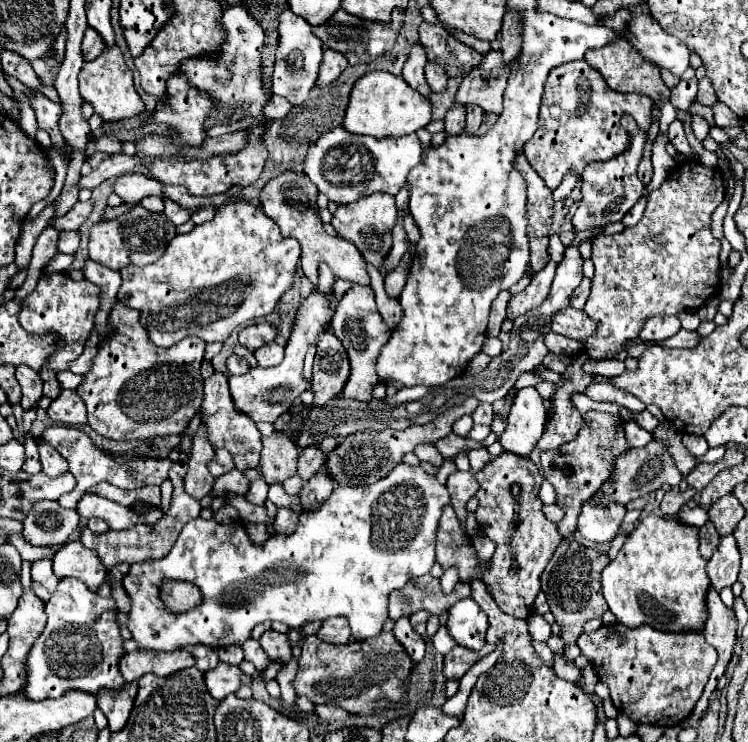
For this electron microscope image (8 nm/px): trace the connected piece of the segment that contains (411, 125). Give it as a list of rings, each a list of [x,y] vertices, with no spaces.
[[[372,71],[356,81],[352,89],[348,111],[344,117],[344,129],[350,133],[380,137],[402,137],[410,135],[432,121],[432,103],[428,97],[412,89],[404,77],[386,71]]]

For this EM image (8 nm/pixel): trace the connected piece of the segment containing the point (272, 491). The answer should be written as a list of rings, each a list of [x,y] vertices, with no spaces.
[[[272,483],[272,485],[268,485],[270,489],[268,489],[268,499],[272,501],[272,503],[276,503],[278,507],[284,507],[284,509],[292,509],[292,511],[302,511],[302,507],[300,507],[300,499],[298,497],[292,497],[292,495],[288,495],[286,491],[284,491],[284,487],[282,487],[282,483]]]

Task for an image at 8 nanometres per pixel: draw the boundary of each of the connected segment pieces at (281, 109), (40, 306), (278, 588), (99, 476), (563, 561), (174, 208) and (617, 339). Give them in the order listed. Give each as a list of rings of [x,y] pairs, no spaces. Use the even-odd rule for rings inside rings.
[[[273,95],[270,103],[264,108],[264,114],[272,120],[283,119],[291,109],[292,105],[284,97]]]
[[[46,273],[40,277],[36,289],[26,297],[26,303],[20,311],[22,327],[30,333],[54,331],[60,333],[66,341],[64,347],[60,347],[56,355],[52,355],[52,359],[44,365],[44,371],[40,371],[40,377],[44,379],[44,395],[50,399],[56,399],[60,395],[60,383],[56,379],[56,373],[68,369],[68,363],[76,359],[84,349],[84,341],[94,327],[94,318],[99,308],[93,296],[99,294],[98,287],[96,285],[93,287],[93,283],[86,279],[72,281],[64,273]]]
[[[400,463],[376,483],[336,485],[332,495],[316,511],[300,513],[298,527],[292,535],[272,535],[264,545],[252,543],[242,523],[224,525],[216,523],[214,519],[192,519],[184,525],[178,541],[166,557],[134,563],[124,577],[122,585],[132,599],[128,623],[132,639],[136,639],[142,649],[176,651],[186,645],[208,645],[216,649],[244,643],[252,629],[262,621],[282,621],[288,627],[300,627],[306,621],[324,621],[332,615],[346,615],[358,641],[374,637],[382,631],[382,625],[388,619],[386,607],[390,591],[404,587],[408,581],[422,577],[432,569],[436,531],[446,505],[450,505],[450,491],[446,485],[442,485],[434,475],[428,475],[422,467]],[[162,579],[182,579],[196,583],[204,593],[204,603],[188,613],[170,613],[158,595]],[[250,581],[258,583],[248,599],[224,599],[228,593],[238,591],[242,583]]]
[[[54,425],[54,427],[48,427],[40,437],[48,439],[48,443],[52,443],[52,447],[68,461],[70,471],[76,477],[75,489],[58,499],[58,503],[64,509],[76,509],[78,501],[90,491],[90,487],[98,485],[102,481],[116,485],[120,489],[128,489],[128,491],[144,487],[144,485],[162,485],[168,479],[170,467],[174,465],[170,459],[154,459],[154,457],[140,457],[140,455],[134,459],[128,459],[128,463],[116,463],[116,459],[108,451],[98,447],[84,431],[74,429],[74,427],[56,427]]]
[[[570,537],[560,541],[554,557],[546,565],[542,575],[542,591],[548,597],[552,615],[562,625],[560,637],[566,645],[576,645],[576,639],[580,637],[584,623],[590,619],[602,619],[602,615],[608,611],[608,605],[600,589],[600,573],[608,563],[610,559],[606,557],[606,553],[598,553]]]
[[[164,199],[164,213],[166,213],[166,217],[174,223],[174,225],[182,225],[182,223],[186,223],[188,219],[190,219],[190,211],[188,209],[182,209],[180,205],[176,205],[174,201],[170,201],[170,199]]]
[[[694,159],[684,161],[682,165],[676,165],[672,173],[666,177],[666,181],[660,185],[660,189],[652,191],[646,201],[644,215],[638,225],[622,229],[614,235],[598,235],[592,241],[592,261],[596,267],[594,279],[592,279],[592,291],[586,301],[584,313],[596,323],[596,331],[592,339],[586,339],[586,353],[576,355],[576,363],[572,363],[572,371],[566,371],[566,381],[556,385],[556,393],[552,397],[552,411],[548,413],[544,435],[538,441],[538,447],[542,451],[556,449],[556,443],[566,443],[576,437],[576,431],[580,429],[582,415],[572,407],[570,395],[574,391],[584,391],[588,383],[592,383],[592,375],[582,371],[582,365],[588,359],[610,359],[614,357],[626,339],[638,337],[640,327],[644,325],[644,319],[654,315],[678,315],[680,311],[694,311],[702,303],[706,303],[712,295],[718,293],[720,281],[720,241],[712,235],[710,223],[714,209],[724,201],[724,183],[722,175],[716,167],[706,167]]]

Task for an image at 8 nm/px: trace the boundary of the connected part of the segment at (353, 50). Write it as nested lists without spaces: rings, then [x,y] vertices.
[[[396,7],[396,9],[392,11],[392,17],[390,17],[388,23],[378,23],[378,21],[360,19],[360,17],[356,17],[356,15],[346,13],[344,9],[338,9],[336,15],[334,15],[332,19],[328,19],[328,23],[314,27],[314,33],[322,39],[322,45],[332,47],[332,49],[336,49],[336,51],[342,51],[342,53],[348,57],[348,63],[350,63],[350,65],[370,63],[370,61],[374,61],[374,59],[380,57],[382,53],[388,53],[388,51],[394,47],[394,43],[396,43],[396,39],[398,39],[398,31],[402,29],[406,15],[408,15],[406,9]]]

